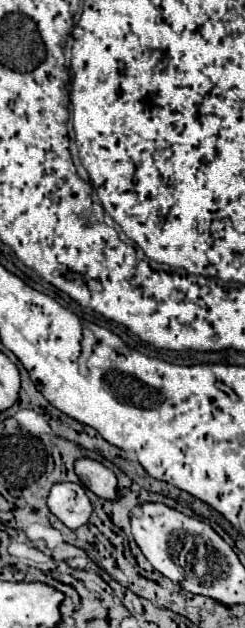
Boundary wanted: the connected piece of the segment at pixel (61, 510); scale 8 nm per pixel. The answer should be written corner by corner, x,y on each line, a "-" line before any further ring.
55,483
47,497
49,511
69,529
79,529
91,517
91,503
81,485

